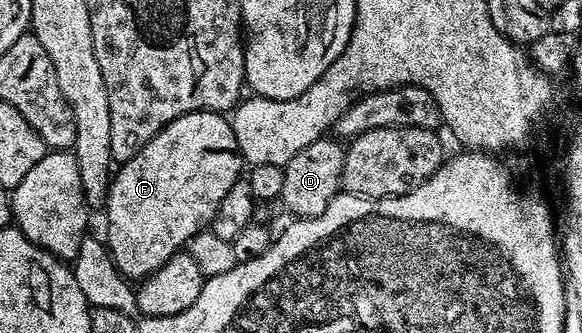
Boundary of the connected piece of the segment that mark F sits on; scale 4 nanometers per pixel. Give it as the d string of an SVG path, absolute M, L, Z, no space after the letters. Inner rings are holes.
M202 109L194 113L184 113L179 119L175 119L167 127L163 127L132 159L124 162L109 182L109 196L105 198L103 206L106 233L104 236L107 238L109 252L112 253L113 262L117 265L117 270L120 271L121 276L126 279L150 277L155 271L159 271L159 267L163 267L163 263L167 263L167 259L182 252L188 246L190 239L202 232L212 222L215 211L219 211L219 203L223 203L223 195L227 195L227 191L231 191L231 187L242 176L241 165L243 166L243 158L239 151L239 143L235 139L232 120L225 113L212 113Z

